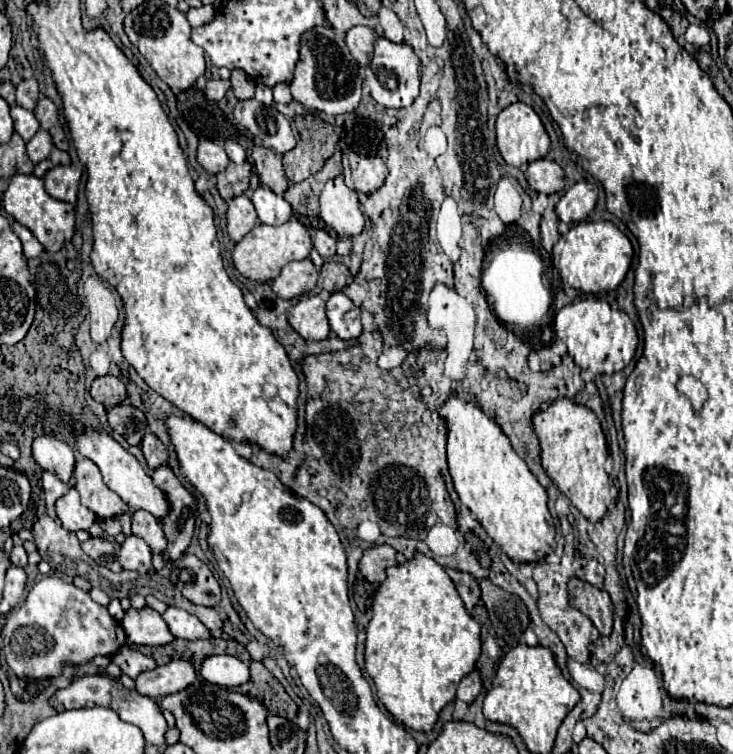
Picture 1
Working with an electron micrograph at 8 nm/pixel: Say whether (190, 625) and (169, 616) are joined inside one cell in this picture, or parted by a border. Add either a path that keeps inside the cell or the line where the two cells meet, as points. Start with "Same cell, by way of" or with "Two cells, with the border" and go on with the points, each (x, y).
Same cell, by way of (170, 621)

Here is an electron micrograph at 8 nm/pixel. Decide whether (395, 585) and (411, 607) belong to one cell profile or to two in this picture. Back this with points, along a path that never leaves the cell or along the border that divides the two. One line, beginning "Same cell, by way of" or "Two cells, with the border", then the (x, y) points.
Same cell, by way of (411, 606)

